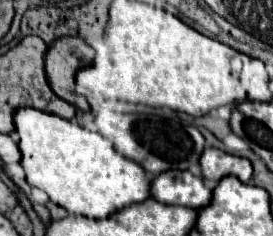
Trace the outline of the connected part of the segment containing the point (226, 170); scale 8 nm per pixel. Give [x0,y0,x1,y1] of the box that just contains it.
[200,148,252,188]

